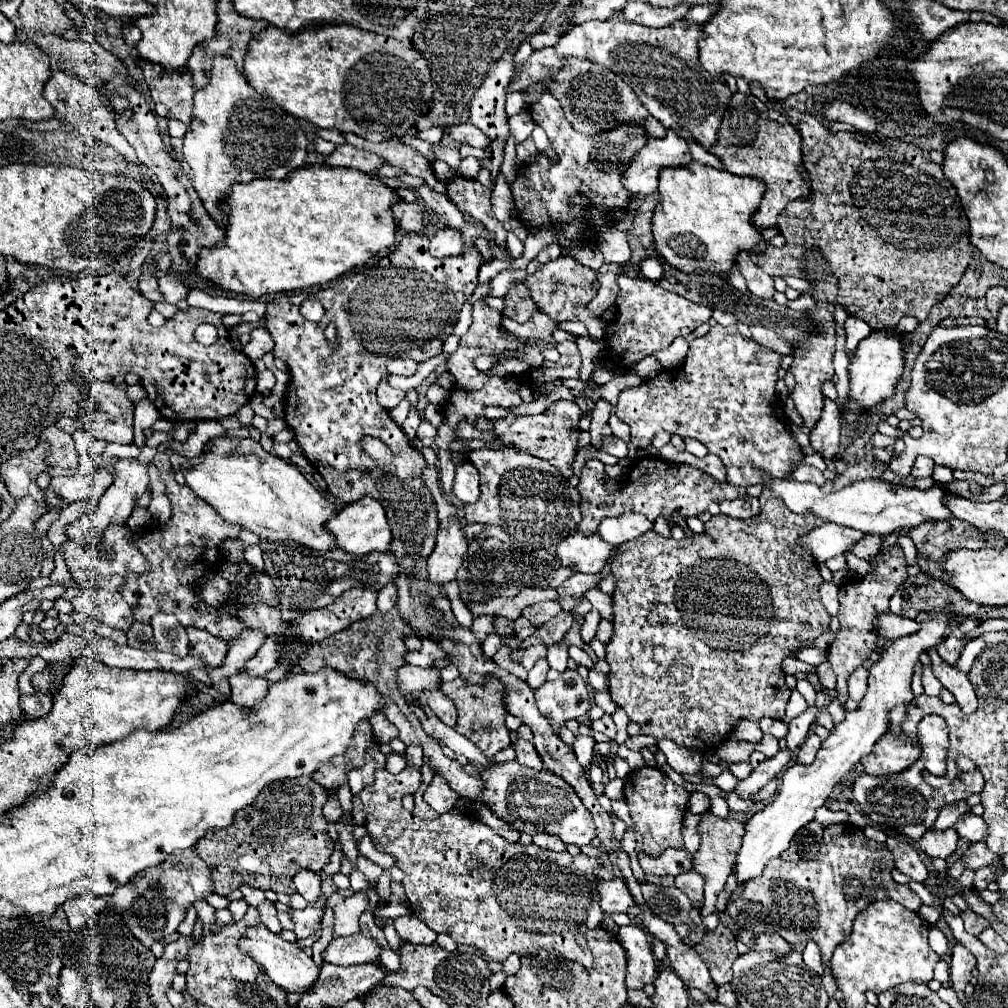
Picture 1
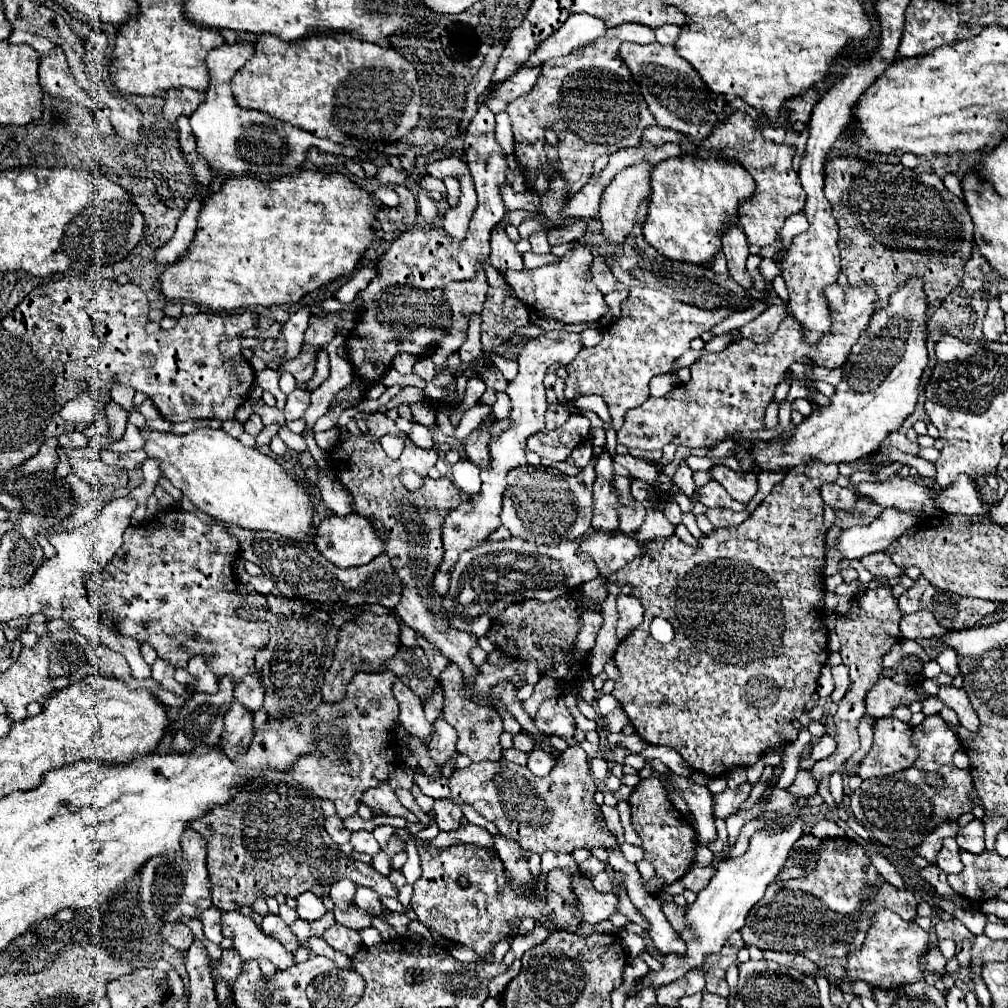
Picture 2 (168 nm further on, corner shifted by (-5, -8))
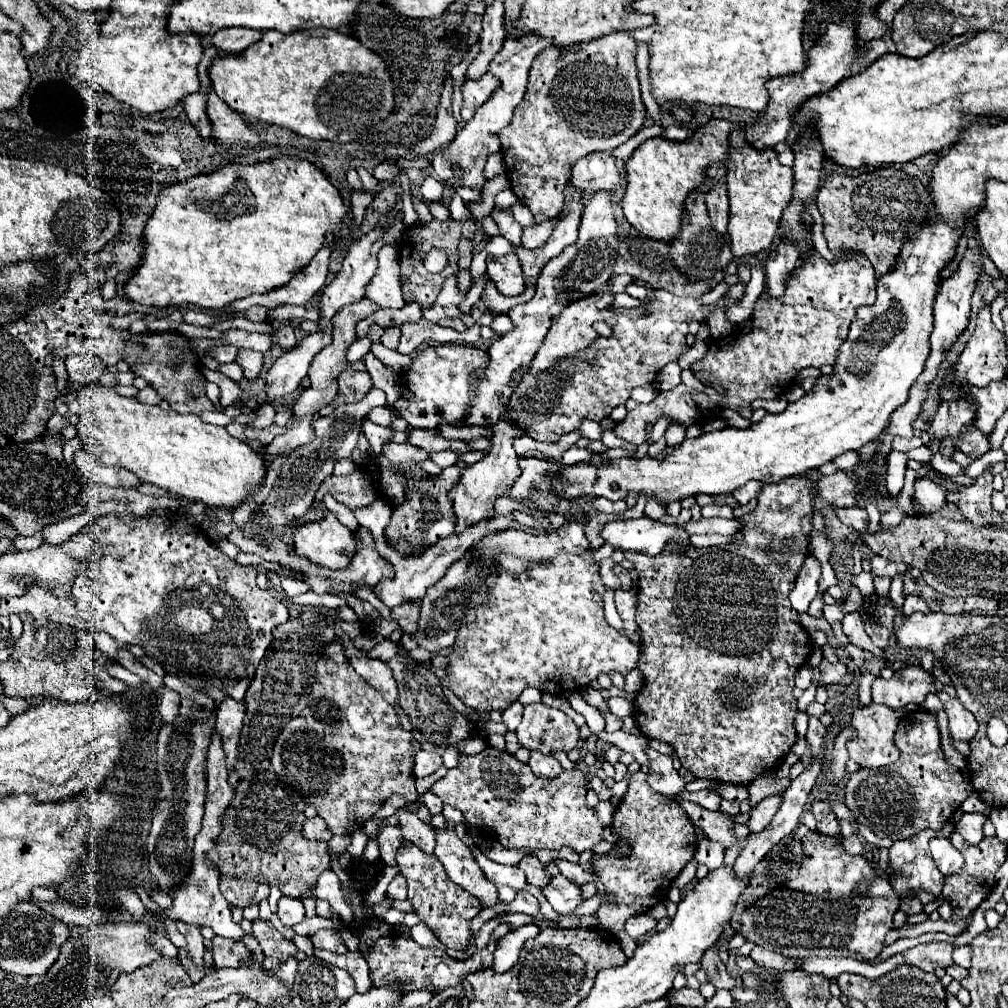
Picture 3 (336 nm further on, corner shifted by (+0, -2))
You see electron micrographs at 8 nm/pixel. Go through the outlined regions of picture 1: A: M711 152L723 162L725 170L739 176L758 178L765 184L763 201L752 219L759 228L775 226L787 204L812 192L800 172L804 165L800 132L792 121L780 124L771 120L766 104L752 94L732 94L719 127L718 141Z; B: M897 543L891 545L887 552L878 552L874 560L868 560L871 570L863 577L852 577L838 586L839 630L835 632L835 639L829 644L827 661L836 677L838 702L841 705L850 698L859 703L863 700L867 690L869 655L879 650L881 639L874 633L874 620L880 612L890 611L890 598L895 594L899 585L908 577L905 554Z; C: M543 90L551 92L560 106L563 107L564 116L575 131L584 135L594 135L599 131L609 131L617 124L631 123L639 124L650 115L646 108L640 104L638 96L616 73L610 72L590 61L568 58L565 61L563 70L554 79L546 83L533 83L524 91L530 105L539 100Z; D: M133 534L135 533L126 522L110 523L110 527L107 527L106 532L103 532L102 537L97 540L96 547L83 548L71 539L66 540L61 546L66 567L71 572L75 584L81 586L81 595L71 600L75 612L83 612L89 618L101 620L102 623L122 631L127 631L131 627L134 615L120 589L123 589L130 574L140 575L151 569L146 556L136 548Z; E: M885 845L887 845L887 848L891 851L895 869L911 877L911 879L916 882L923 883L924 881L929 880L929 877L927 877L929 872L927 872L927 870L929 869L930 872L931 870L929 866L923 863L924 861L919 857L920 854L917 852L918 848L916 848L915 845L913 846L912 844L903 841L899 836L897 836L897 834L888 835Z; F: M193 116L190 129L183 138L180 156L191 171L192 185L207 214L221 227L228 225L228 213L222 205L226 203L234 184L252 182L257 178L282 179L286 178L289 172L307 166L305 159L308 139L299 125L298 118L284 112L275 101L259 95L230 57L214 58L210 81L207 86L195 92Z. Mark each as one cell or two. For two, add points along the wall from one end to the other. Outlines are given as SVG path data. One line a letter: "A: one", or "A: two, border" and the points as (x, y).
A: one
B: two, border (866, 665), (857, 667), (847, 677), (847, 695), (849, 697)
C: one
D: one
E: one
F: one

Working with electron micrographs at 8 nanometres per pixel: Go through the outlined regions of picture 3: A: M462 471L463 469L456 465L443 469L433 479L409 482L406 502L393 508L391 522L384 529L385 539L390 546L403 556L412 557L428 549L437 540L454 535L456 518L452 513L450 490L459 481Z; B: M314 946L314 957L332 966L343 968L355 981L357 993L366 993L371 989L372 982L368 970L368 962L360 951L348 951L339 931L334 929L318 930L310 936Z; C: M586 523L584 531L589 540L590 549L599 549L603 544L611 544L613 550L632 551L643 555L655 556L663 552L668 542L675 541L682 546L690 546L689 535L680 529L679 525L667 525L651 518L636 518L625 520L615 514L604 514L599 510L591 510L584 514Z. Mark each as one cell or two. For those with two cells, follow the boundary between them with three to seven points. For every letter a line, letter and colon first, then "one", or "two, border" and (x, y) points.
A: one
B: two, border (315, 948), (328, 949), (338, 953), (348, 951)
C: two, border (619, 518), (610, 520), (601, 529), (599, 535), (604, 542)

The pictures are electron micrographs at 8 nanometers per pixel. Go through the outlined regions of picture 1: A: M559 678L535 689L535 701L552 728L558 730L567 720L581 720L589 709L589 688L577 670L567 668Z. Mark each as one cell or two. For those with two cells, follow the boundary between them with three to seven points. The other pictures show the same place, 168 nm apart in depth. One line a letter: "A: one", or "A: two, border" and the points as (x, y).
A: one

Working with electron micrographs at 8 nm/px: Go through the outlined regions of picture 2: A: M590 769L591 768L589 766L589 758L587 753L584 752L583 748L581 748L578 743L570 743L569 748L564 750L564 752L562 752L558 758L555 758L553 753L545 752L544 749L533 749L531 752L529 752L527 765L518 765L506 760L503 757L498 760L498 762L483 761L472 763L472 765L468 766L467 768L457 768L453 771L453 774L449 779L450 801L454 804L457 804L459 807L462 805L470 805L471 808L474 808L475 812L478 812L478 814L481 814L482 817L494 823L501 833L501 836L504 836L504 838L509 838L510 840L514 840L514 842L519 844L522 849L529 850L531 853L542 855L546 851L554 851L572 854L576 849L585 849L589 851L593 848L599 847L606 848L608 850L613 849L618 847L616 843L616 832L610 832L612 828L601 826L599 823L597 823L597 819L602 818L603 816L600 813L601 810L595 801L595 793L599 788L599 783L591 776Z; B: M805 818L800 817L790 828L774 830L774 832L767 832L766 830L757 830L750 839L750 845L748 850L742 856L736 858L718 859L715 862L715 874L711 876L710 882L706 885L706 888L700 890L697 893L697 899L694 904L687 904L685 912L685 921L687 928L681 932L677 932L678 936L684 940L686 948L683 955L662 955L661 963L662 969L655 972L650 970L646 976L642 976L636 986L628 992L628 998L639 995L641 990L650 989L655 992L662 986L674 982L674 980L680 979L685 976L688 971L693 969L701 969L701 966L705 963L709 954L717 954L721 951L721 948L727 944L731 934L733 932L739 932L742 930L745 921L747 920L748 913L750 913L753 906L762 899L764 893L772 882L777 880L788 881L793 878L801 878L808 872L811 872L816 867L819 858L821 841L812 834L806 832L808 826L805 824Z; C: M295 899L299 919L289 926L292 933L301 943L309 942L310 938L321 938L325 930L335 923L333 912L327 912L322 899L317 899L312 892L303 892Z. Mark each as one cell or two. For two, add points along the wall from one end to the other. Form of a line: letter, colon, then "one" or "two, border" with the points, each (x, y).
A: two, border (557, 758), (549, 773), (541, 777), (535, 775), (527, 765)
B: two, border (806, 832), (794, 843), (788, 852), (785, 862), (779, 869), (777, 878)
C: two, border (326, 912), (315, 920), (306, 921), (299, 919)

